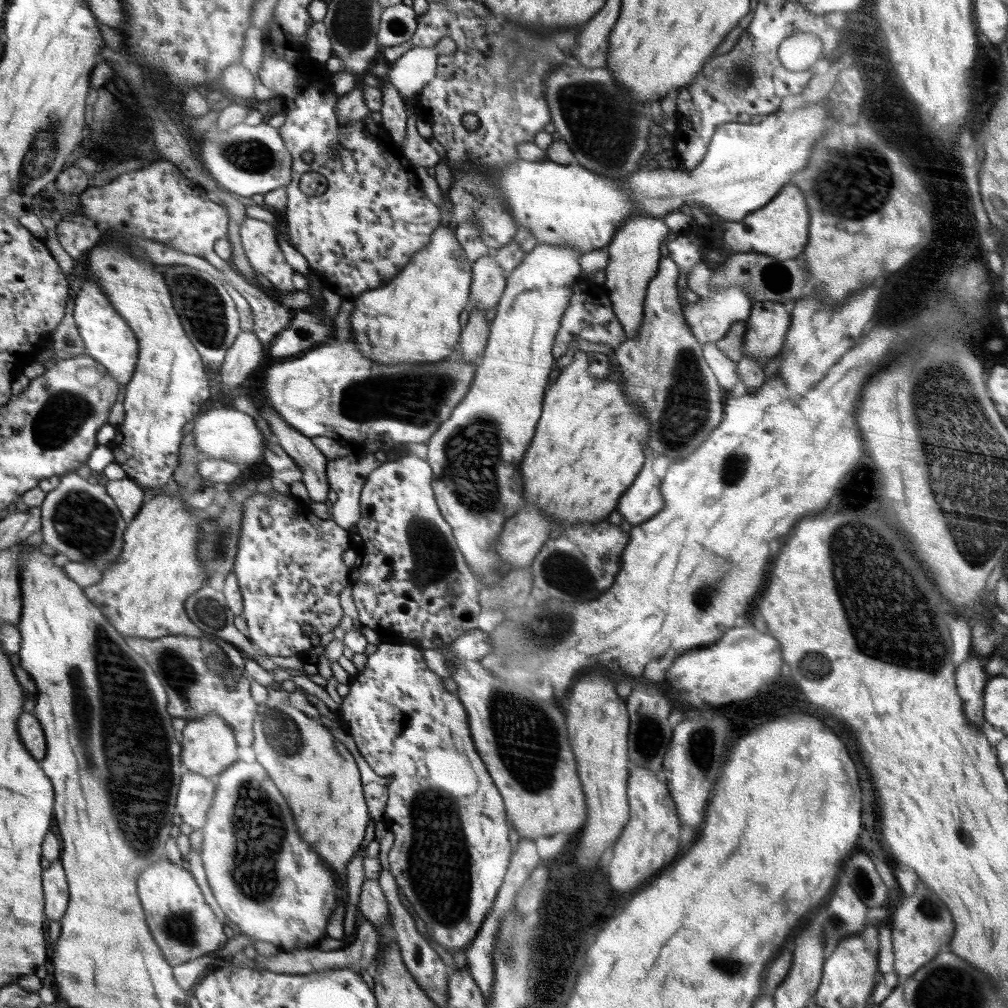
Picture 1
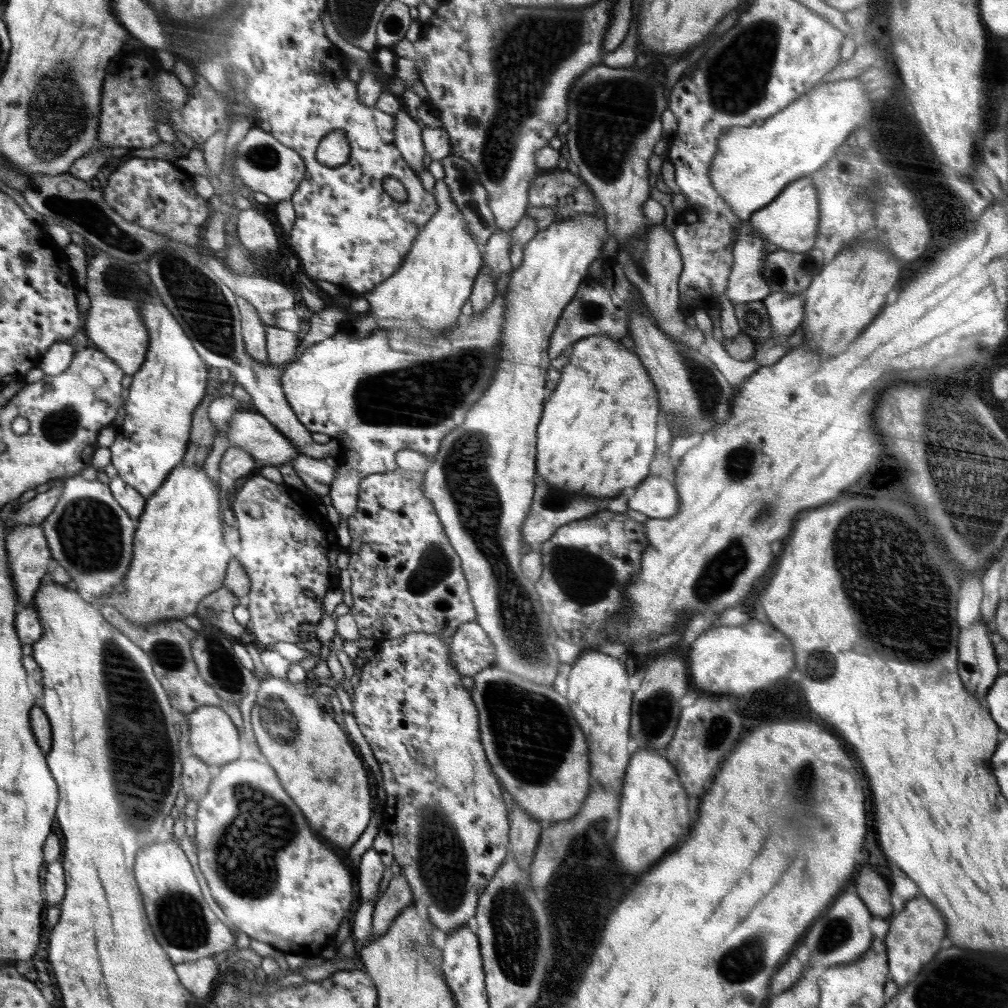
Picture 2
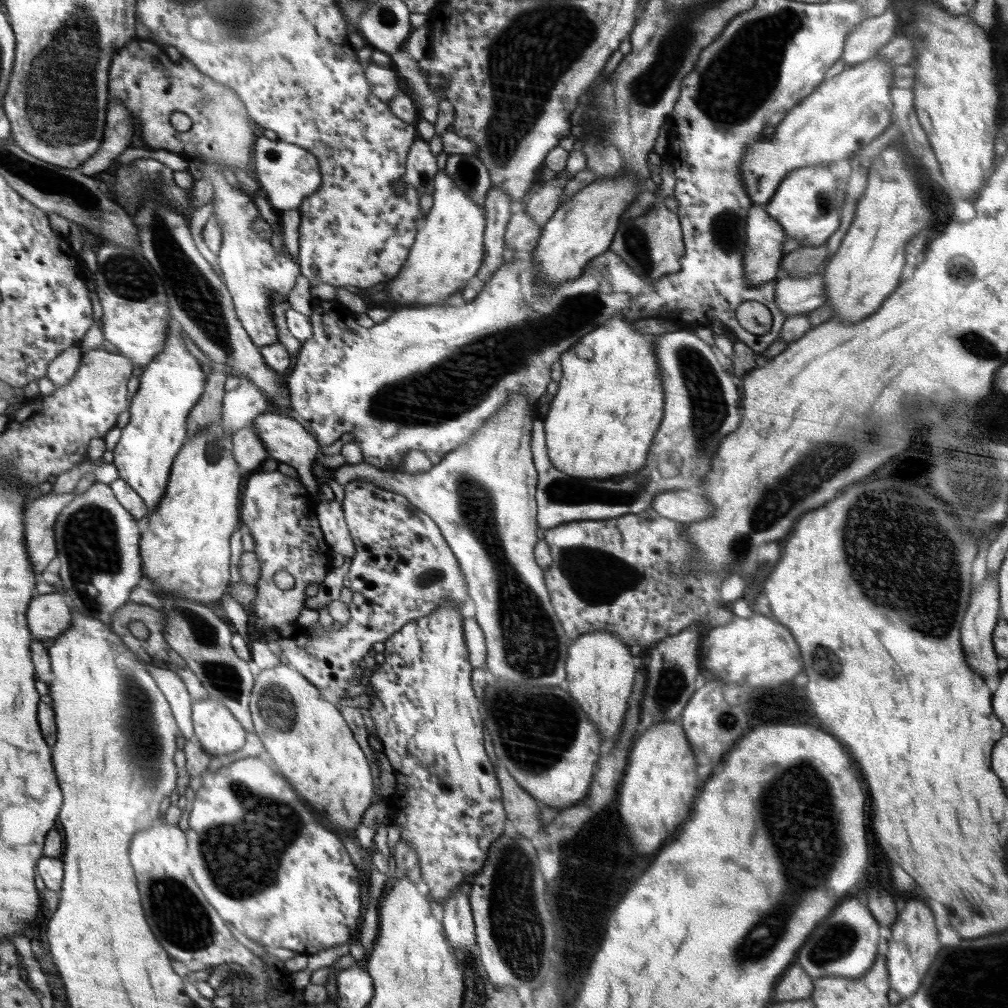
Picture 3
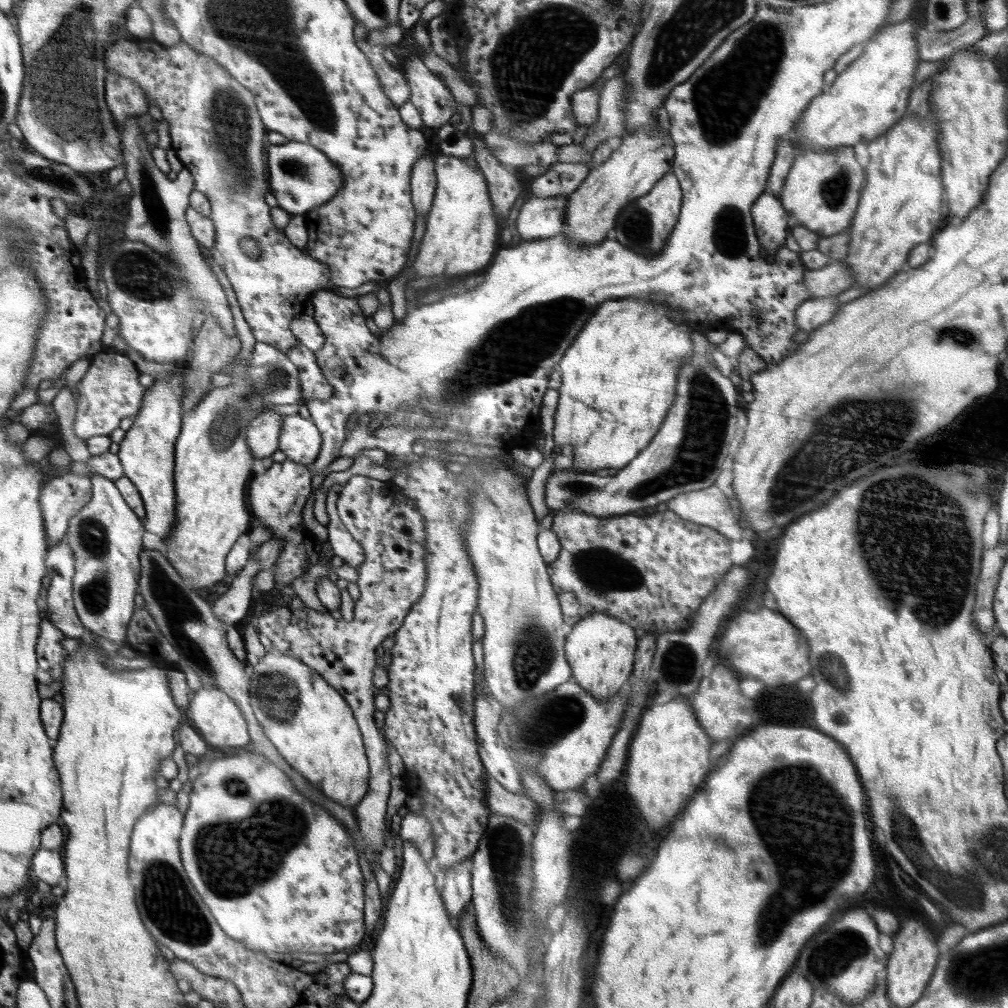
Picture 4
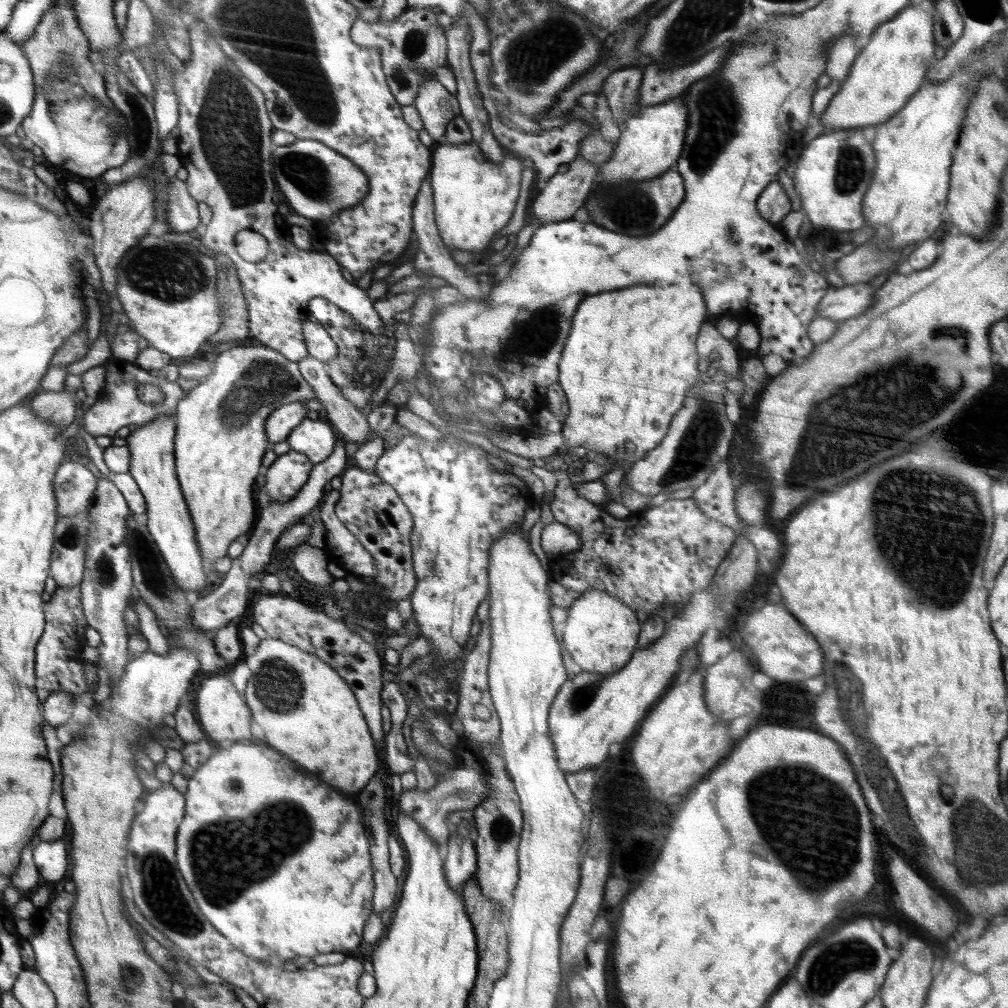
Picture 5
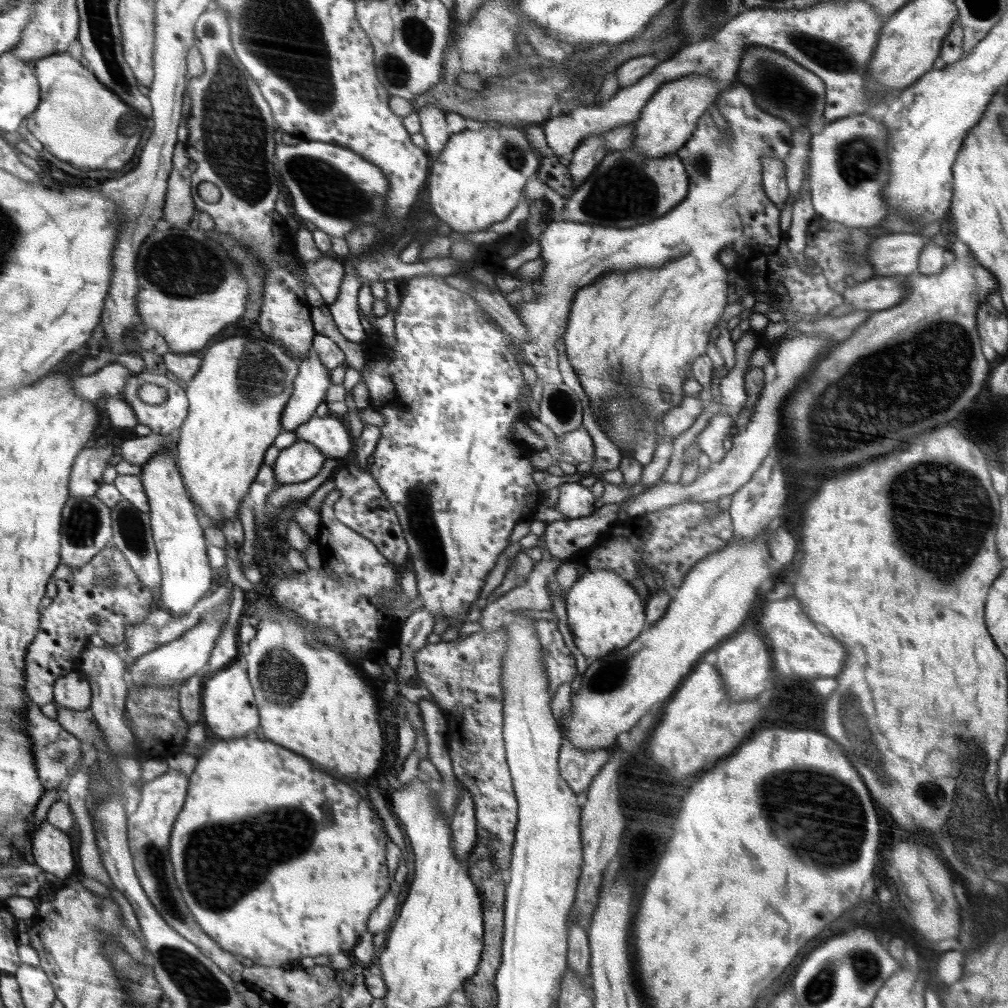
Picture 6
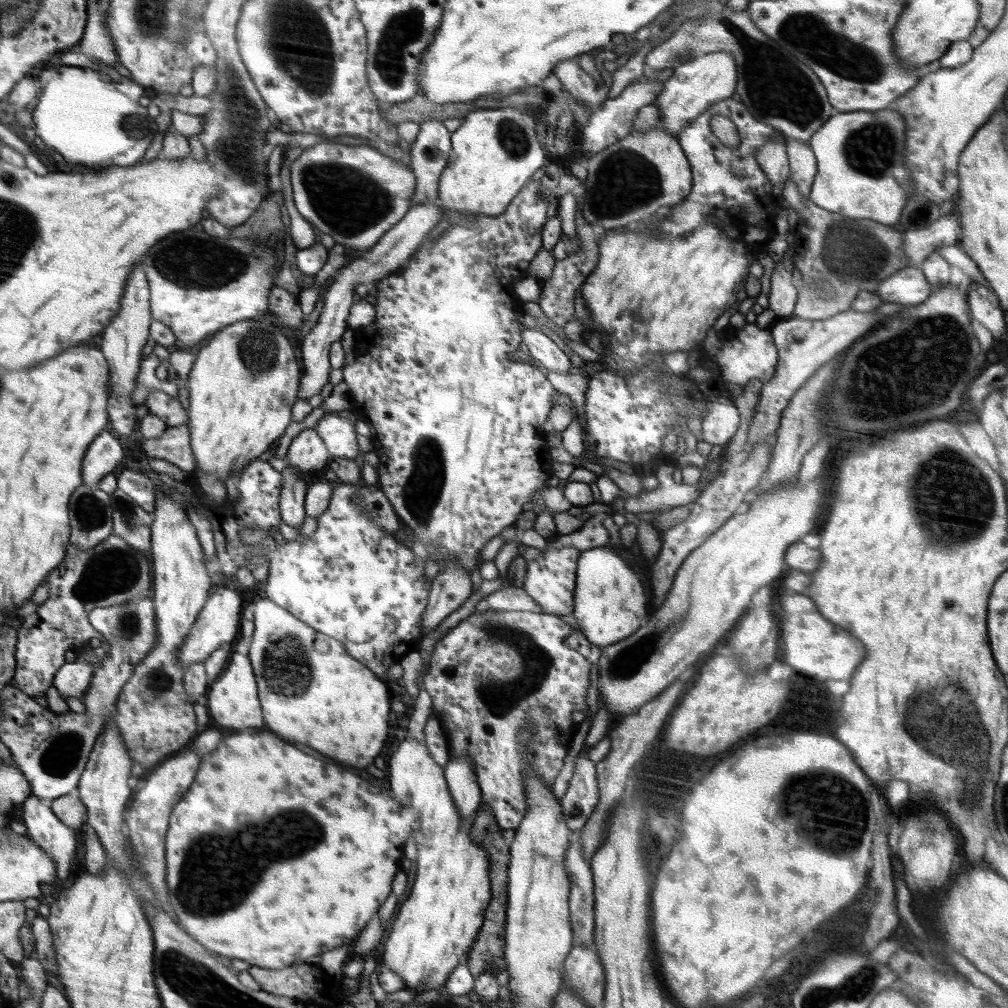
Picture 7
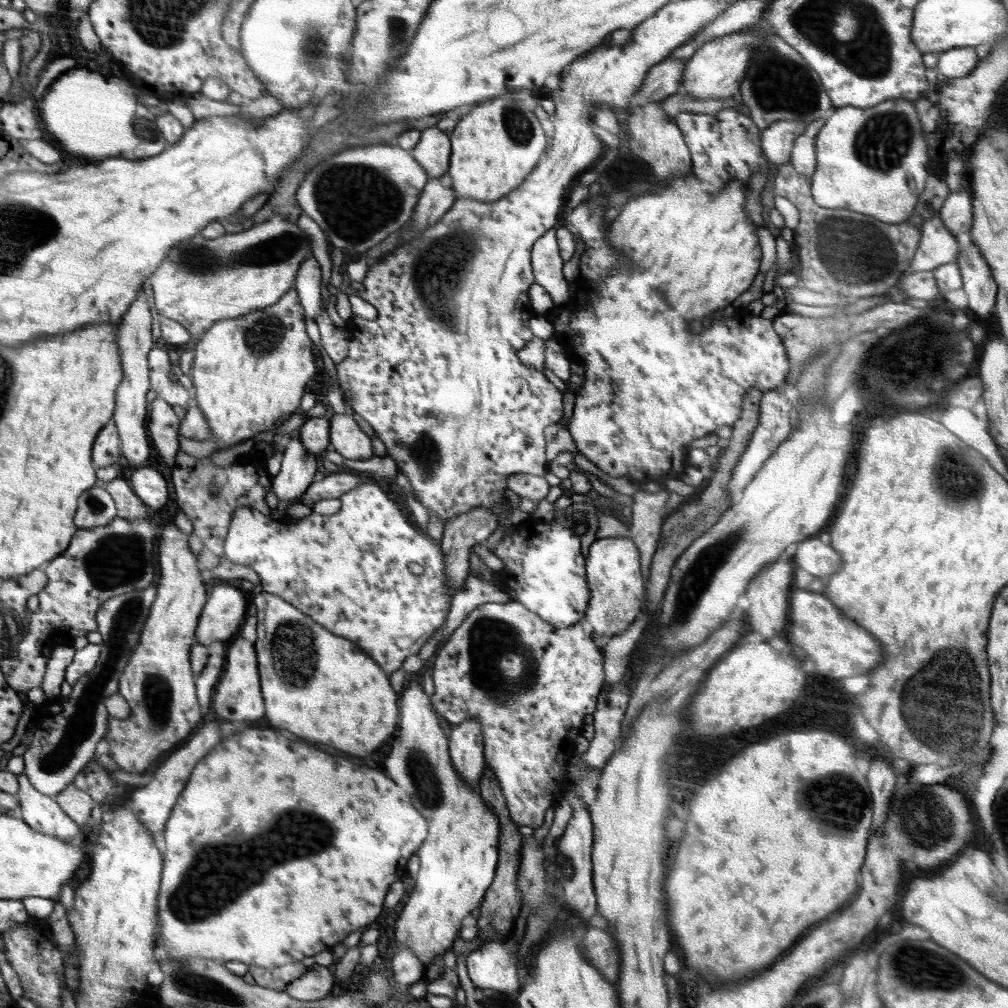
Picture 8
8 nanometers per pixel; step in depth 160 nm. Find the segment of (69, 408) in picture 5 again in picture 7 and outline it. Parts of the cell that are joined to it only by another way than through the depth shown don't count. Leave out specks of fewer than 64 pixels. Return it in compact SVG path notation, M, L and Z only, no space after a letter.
M152 353L146 357L144 362L141 362L140 376L137 378L137 389L134 390L133 400L136 408L139 405L145 403L148 394L154 394L154 391L162 391L164 394L176 396L178 392L178 386L174 384L174 380L170 378L164 380L158 380L154 374L156 374L156 368L160 366L160 360Z

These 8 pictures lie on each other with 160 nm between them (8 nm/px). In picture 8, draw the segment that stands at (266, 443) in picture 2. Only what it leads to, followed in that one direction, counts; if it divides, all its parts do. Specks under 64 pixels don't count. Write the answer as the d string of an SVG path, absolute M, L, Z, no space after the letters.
M333 416L330 442L344 459L363 461L372 458L372 440L358 428L353 416Z

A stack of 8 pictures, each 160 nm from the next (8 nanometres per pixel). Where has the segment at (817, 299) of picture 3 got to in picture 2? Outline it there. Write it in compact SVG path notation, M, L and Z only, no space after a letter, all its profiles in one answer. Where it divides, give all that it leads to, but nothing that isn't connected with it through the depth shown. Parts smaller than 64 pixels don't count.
M805 291L788 294L787 292L775 292L763 299L768 320L770 320L771 336L790 336L801 326L805 315L804 303Z

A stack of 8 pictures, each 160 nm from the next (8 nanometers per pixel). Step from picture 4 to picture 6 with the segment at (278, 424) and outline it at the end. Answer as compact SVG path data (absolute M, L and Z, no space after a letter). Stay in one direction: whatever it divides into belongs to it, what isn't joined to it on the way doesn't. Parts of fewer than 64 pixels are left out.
M311 349L300 361L296 388L285 407L286 431L294 431L312 418L317 407L324 402L326 391L331 386L328 368L320 362L315 350Z

